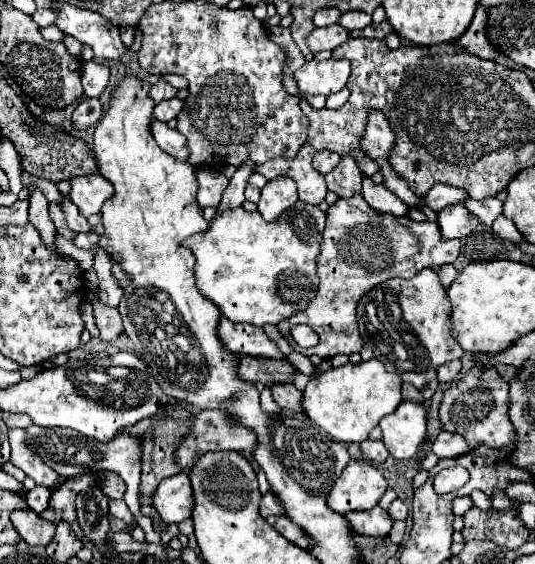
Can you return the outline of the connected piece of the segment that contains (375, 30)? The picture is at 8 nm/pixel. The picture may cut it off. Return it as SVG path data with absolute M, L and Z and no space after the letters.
M383 20L381 24L369 24L367 28L363 28L363 30L353 30L351 32L351 36L355 38L355 36L363 36L363 38L385 38L387 34L397 34L395 30L393 30L393 26L387 22L387 20Z

